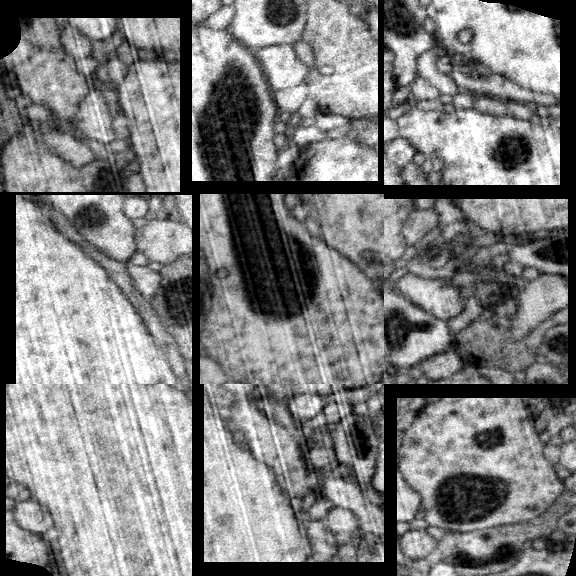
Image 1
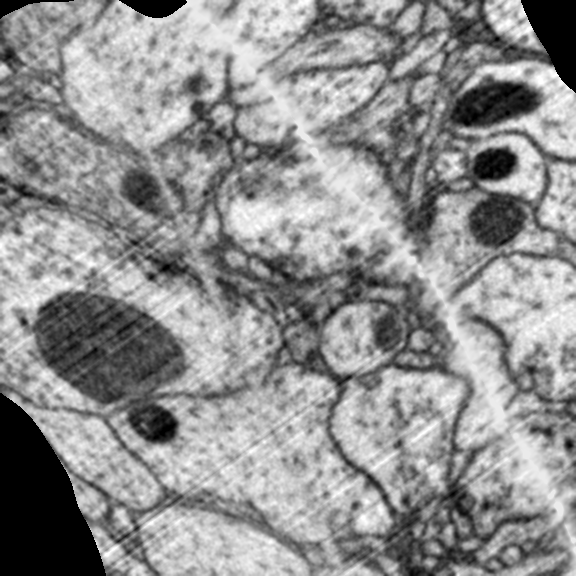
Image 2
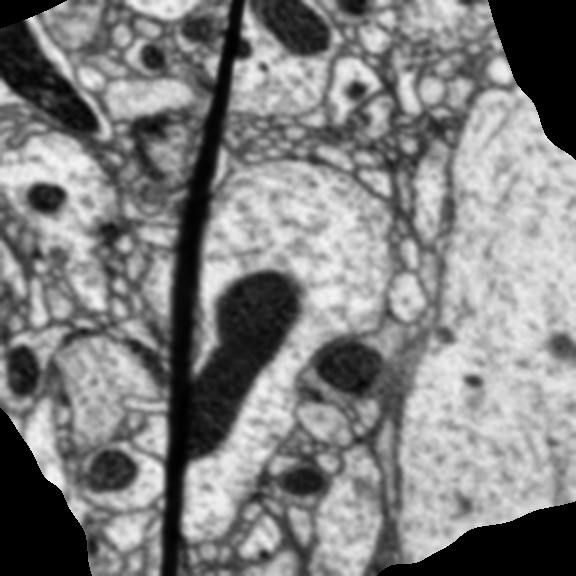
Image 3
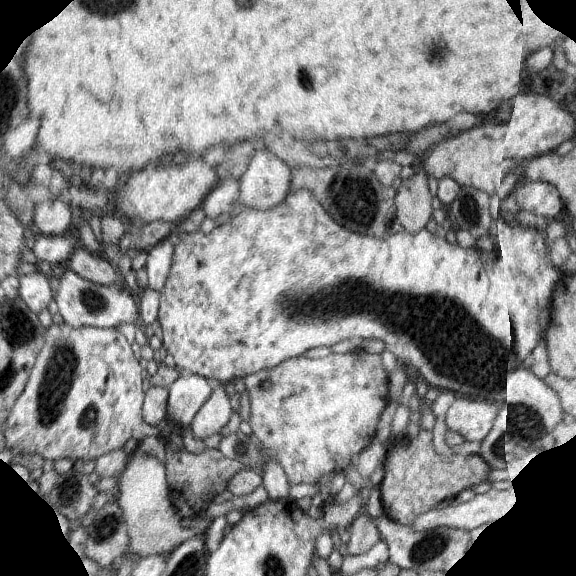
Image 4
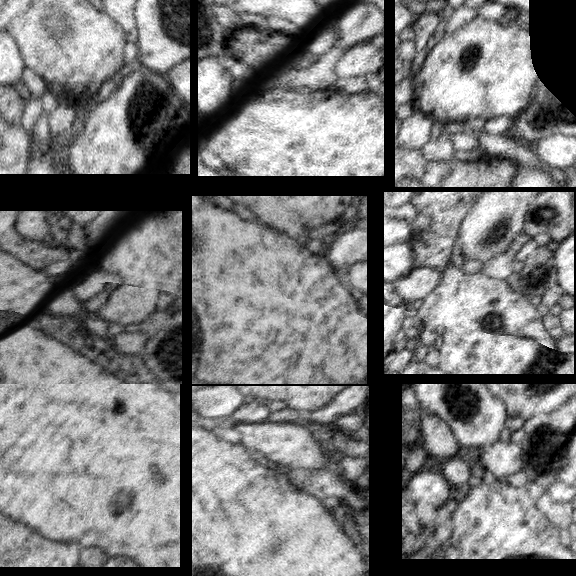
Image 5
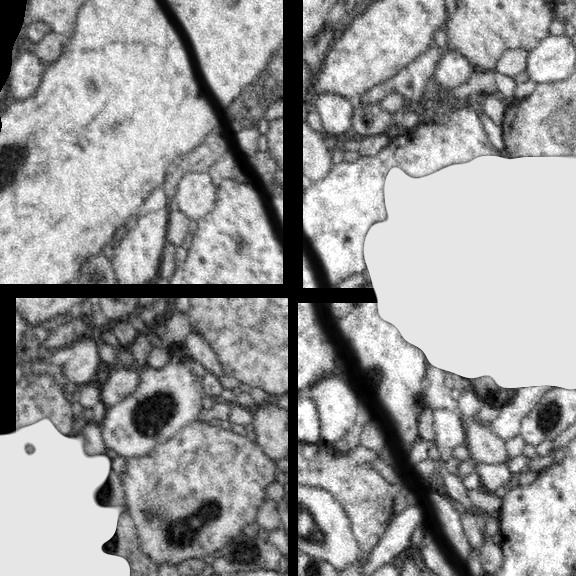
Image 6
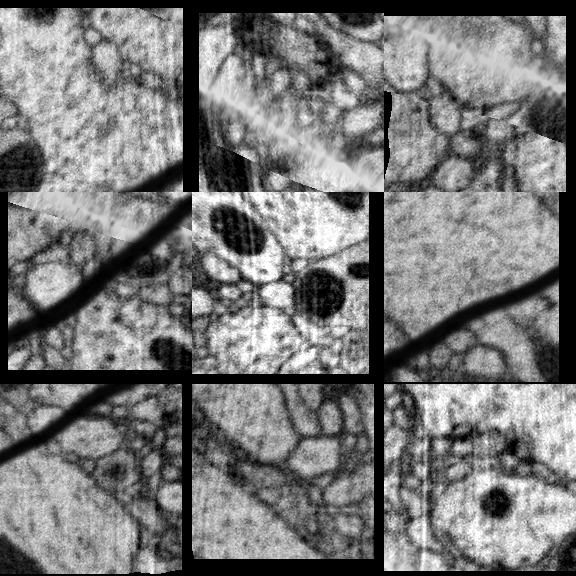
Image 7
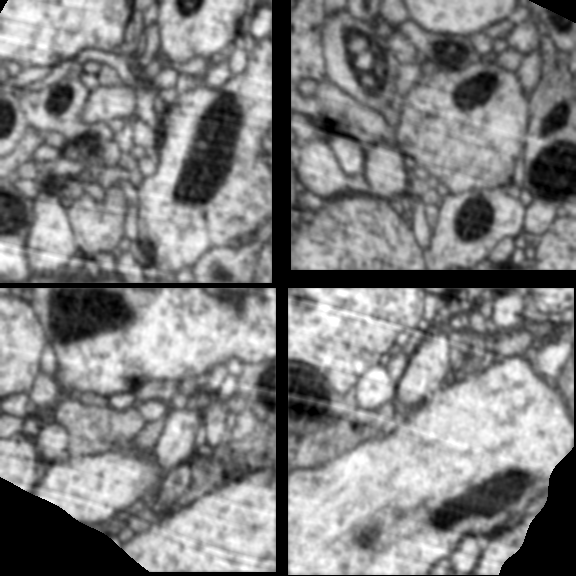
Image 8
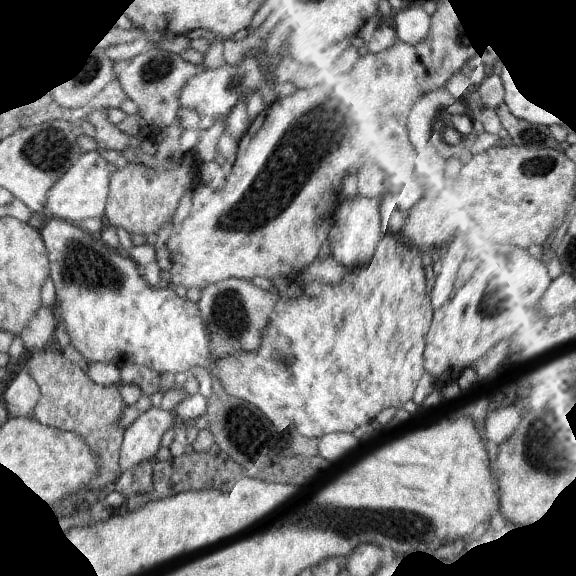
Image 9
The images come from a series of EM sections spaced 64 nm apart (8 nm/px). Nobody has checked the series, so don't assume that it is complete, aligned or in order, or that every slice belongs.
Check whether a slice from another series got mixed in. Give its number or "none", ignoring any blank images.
2

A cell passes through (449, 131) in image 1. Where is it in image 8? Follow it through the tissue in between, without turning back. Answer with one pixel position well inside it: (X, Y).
(206, 8)

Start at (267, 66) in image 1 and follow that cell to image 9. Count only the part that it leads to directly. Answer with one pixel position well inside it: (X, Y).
(81, 193)

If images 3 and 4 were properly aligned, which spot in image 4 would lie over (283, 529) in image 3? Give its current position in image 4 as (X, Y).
(519, 181)

